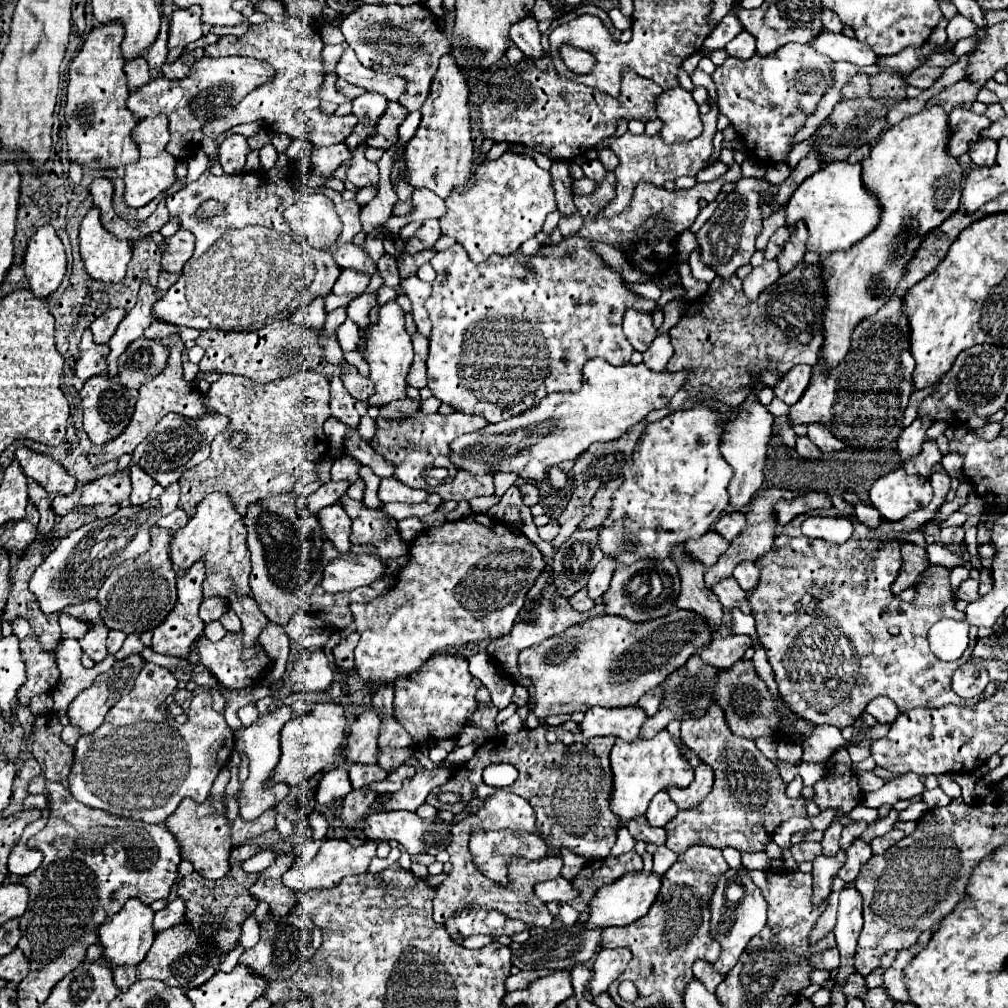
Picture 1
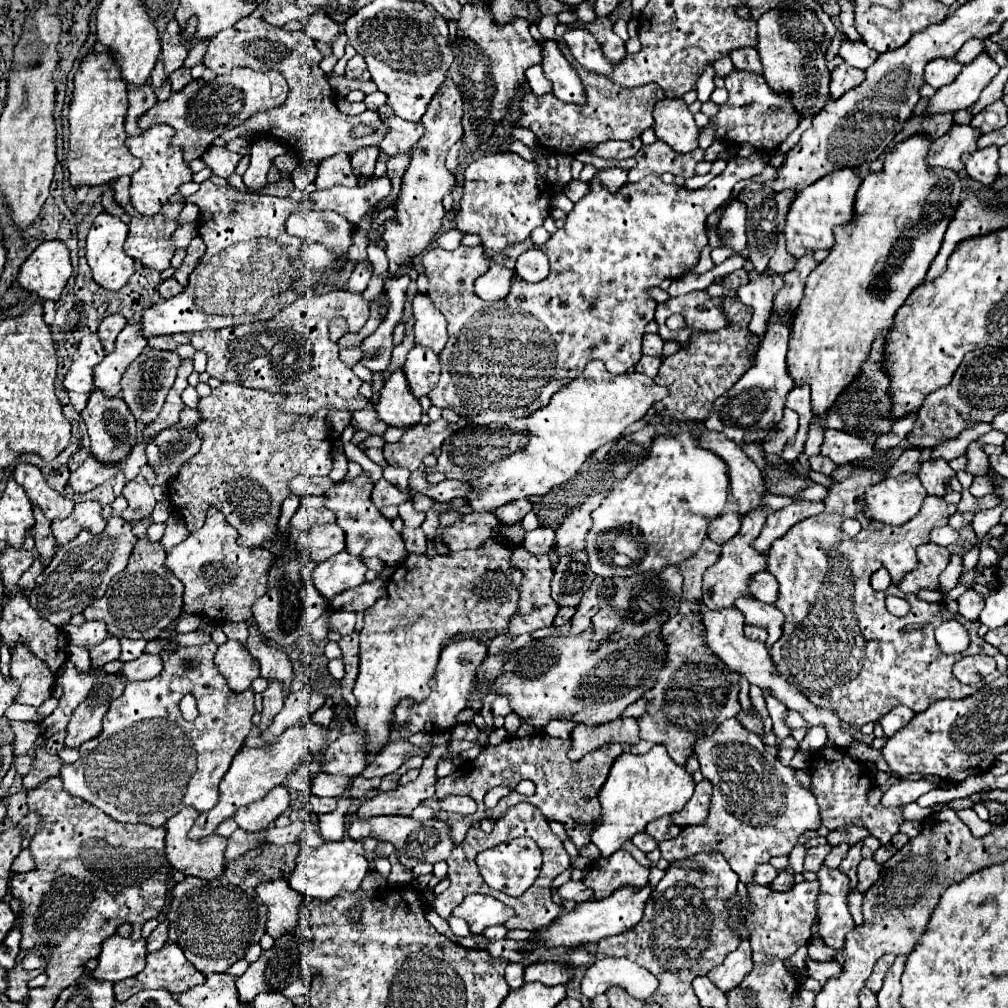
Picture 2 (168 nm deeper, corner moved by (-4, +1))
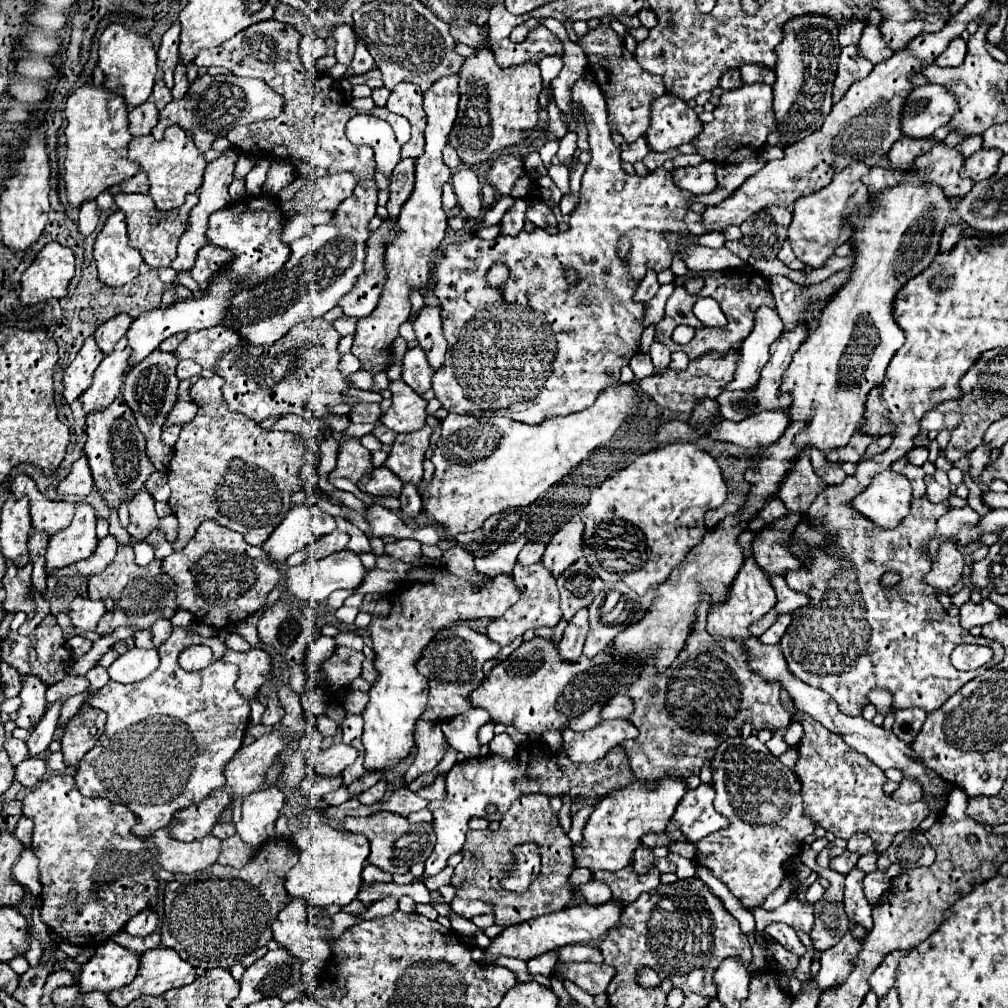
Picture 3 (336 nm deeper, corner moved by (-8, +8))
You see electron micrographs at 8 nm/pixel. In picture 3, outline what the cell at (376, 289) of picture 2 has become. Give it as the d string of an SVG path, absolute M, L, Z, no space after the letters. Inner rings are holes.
M406 159L400 161L400 165L394 169L394 179L390 183L390 199L388 199L388 213L392 217L398 217L400 207L406 203L406 199L412 195L414 191L414 159Z

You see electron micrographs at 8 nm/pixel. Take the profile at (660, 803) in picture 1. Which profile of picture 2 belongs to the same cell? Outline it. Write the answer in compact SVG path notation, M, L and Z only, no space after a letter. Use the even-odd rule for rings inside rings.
M662 816L662 818L656 818L652 820L648 826L646 826L646 832L652 834L652 838L656 838L658 842L662 842L664 838L672 838L680 832L678 826L672 826L672 818L670 816Z

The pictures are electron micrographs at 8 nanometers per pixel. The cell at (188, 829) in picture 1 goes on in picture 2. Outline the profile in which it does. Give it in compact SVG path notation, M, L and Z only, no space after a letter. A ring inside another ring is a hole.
M188 806L188 808L182 808L178 814L174 814L170 818L170 822L166 824L166 856L168 856L170 866L184 872L186 876L196 876L196 878L202 878L202 880L214 880L214 878L224 874L224 868L226 868L224 852L226 852L228 838L218 836L214 832L214 834L202 838L202 840L190 840L188 832L194 826L198 816L200 816L198 810Z

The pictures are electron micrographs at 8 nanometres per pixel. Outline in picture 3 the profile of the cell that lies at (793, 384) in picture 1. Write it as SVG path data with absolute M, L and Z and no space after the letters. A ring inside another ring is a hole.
M804 451L804 459L796 459L796 469L792 469L788 473L788 479L784 479L778 497L790 513L800 513L804 521L808 507L816 495L824 491L824 487L824 481L814 473L808 451Z

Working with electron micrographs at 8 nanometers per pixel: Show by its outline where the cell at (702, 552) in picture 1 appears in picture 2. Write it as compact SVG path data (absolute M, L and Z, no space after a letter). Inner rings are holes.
M706 538L700 550L680 564L680 574L684 578L682 600L688 608L680 608L674 618L662 626L664 642L668 642L668 666L664 674L656 680L656 686L648 690L646 700L650 702L646 714L638 718L640 742L630 748L634 754L648 752L654 744L664 744L668 754L676 764L686 764L686 758L692 756L692 746L696 738L712 734L720 722L732 718L740 710L738 702L738 678L716 654L712 654L704 640L704 626L700 624L700 612L696 600L702 598L702 574L716 564L720 556L720 546ZM686 670L686 672L684 672Z

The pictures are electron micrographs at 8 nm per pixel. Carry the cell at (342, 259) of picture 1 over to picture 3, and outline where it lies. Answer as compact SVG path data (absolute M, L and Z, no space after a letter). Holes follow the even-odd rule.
M312 213L312 215L294 215L284 223L284 231L282 231L282 241L284 243L292 243L300 237L306 237L310 233L310 227L314 225L324 225L330 223L334 219L334 215L328 213Z

